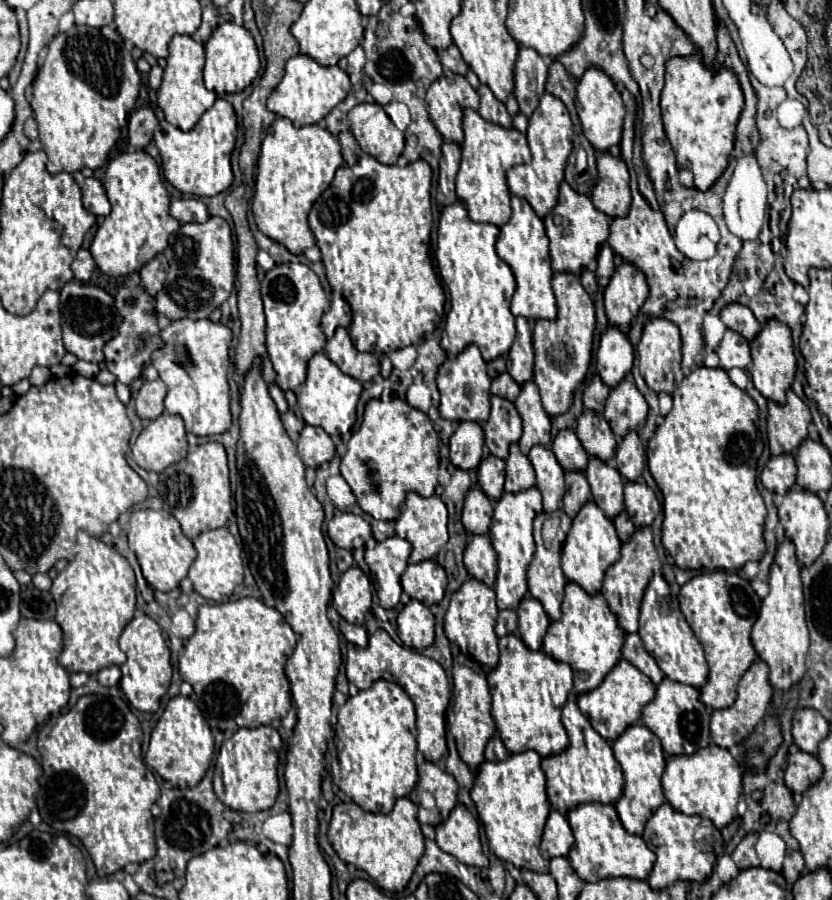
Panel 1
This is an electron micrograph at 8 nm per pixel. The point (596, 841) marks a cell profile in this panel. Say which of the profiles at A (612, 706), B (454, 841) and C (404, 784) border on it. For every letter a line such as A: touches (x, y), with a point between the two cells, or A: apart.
A: apart
B: apart
C: apart

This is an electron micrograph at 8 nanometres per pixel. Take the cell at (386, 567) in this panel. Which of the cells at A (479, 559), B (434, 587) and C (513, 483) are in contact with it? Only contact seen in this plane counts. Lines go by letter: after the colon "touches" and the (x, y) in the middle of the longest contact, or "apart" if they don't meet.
A: apart
B: touches (400, 579)
C: apart

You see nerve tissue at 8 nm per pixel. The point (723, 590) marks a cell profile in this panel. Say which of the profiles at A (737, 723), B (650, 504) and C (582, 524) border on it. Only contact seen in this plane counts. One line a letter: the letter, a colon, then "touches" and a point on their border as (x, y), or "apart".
A: touches (737, 688)
B: apart
C: apart

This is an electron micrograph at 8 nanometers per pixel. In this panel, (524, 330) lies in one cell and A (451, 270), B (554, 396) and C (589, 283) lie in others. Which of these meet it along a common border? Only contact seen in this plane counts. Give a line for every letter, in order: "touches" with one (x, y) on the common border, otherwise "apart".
A: touches (514, 336)
B: touches (532, 349)
C: apart

